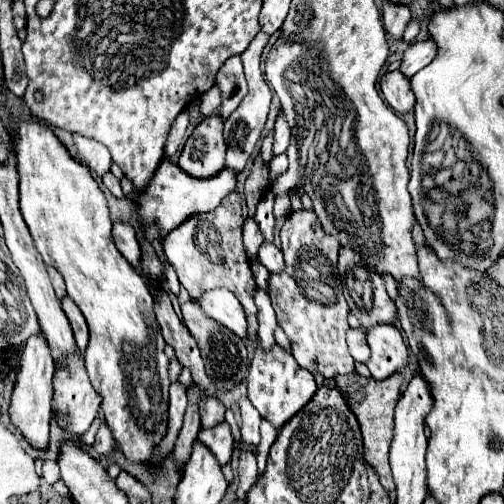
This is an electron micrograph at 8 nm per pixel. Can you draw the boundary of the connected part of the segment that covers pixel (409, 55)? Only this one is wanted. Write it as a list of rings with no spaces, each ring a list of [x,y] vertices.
[[[432,39],[408,45],[408,49],[402,55],[400,73],[404,73],[410,79],[410,75],[414,75],[422,67],[426,67],[436,57],[436,53],[438,53],[436,51],[436,43],[432,43]]]

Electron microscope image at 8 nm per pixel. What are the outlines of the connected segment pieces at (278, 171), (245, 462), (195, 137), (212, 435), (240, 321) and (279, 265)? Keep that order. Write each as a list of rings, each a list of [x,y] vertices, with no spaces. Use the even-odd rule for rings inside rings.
[[[286,153],[274,156],[270,161],[270,185],[272,185],[276,179],[288,169],[289,160]]]
[[[242,449],[240,453],[240,467],[238,467],[238,491],[236,495],[240,499],[246,497],[248,489],[256,483],[258,477],[258,467],[256,467],[256,455],[248,449]]]
[[[218,115],[206,117],[188,137],[178,167],[196,179],[210,179],[224,169],[226,143],[222,137],[222,121]]]
[[[226,421],[212,429],[202,429],[198,435],[198,441],[212,451],[212,455],[218,459],[220,467],[224,467],[230,461],[234,441],[232,441],[232,433],[230,433],[230,427]]]
[[[214,289],[204,293],[198,303],[208,317],[216,319],[218,323],[234,331],[238,337],[246,339],[246,331],[248,331],[246,313],[234,293],[230,293],[228,289]]]
[[[262,243],[260,249],[258,249],[258,261],[270,271],[270,273],[278,273],[284,269],[284,259],[282,259],[282,251],[272,245],[272,243]]]

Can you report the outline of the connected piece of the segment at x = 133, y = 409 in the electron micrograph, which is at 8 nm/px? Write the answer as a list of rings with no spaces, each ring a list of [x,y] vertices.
[[[24,105],[24,111],[18,121],[18,139],[16,139],[16,159],[20,175],[20,211],[34,237],[36,249],[42,255],[46,265],[52,265],[66,283],[68,297],[80,307],[86,317],[90,343],[84,353],[84,362],[88,377],[96,391],[102,395],[102,411],[106,423],[110,425],[114,439],[118,441],[120,451],[132,463],[144,463],[152,449],[160,443],[166,433],[168,423],[168,357],[164,355],[164,339],[158,331],[154,319],[152,293],[146,289],[146,283],[138,271],[124,259],[112,241],[112,221],[108,217],[106,197],[90,175],[90,169],[76,161],[54,131],[30,113]]]

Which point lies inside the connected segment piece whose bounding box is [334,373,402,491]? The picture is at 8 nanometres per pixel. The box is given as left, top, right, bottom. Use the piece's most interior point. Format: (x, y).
(373, 401)

